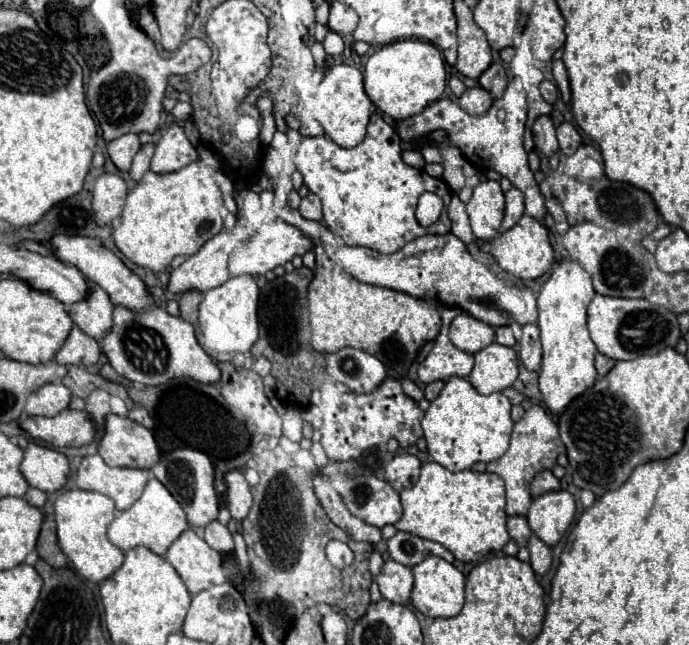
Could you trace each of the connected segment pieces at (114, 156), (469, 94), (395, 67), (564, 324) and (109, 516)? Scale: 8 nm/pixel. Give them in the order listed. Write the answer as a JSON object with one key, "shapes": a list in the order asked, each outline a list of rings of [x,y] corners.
{"shapes":[[[[132,133],[122,135],[108,143],[108,155],[110,155],[112,163],[116,165],[116,169],[122,173],[130,171],[132,159],[138,151],[140,151],[140,141],[138,141],[138,135],[132,135]]],[[[476,85],[476,87],[464,91],[464,95],[458,99],[458,105],[472,115],[482,115],[490,109],[492,95],[488,95],[488,91],[484,91],[484,87]]],[[[400,39],[374,51],[364,67],[364,89],[374,105],[392,119],[420,113],[428,103],[440,99],[446,87],[446,67],[440,49],[420,39]]],[[[560,259],[550,277],[540,287],[538,295],[538,327],[540,341],[544,347],[544,359],[540,367],[540,393],[550,411],[560,413],[576,395],[596,381],[594,355],[596,345],[592,343],[586,327],[586,309],[596,295],[592,279],[576,259]]],[[[70,489],[56,499],[54,515],[56,515],[60,547],[84,579],[100,583],[108,579],[112,571],[120,569],[120,563],[124,563],[124,553],[116,545],[112,545],[106,537],[106,529],[116,515],[116,505],[112,503],[112,499],[94,491]]]]}

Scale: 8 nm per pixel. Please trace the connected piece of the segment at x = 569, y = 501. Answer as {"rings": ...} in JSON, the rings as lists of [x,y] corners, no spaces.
{"rings":[[[560,489],[560,491],[550,491],[532,499],[526,519],[530,523],[530,529],[546,545],[552,547],[560,541],[560,537],[572,525],[574,515],[576,515],[574,497],[568,491]]]}

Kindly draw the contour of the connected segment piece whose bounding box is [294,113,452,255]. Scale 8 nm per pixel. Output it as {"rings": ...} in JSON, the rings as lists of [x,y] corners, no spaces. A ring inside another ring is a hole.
{"rings":[[[380,113],[370,117],[366,139],[352,149],[332,143],[326,135],[304,137],[294,153],[294,165],[304,177],[304,185],[322,199],[328,229],[342,237],[350,247],[370,247],[388,255],[424,233],[450,231],[446,209],[430,227],[418,225],[414,217],[418,197],[424,191],[430,191],[440,195],[444,203],[450,203],[452,191],[442,179],[434,179],[426,171],[414,169],[402,161],[400,137]]]}

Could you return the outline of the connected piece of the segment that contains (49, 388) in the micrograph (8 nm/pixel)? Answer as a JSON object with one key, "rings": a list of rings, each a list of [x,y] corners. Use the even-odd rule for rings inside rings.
{"rings":[[[44,383],[28,397],[24,413],[54,417],[56,413],[66,409],[68,403],[70,403],[70,389],[66,389],[62,383]]]}

